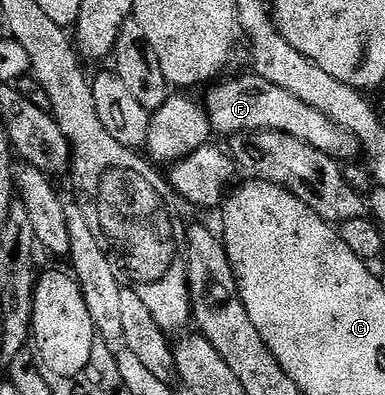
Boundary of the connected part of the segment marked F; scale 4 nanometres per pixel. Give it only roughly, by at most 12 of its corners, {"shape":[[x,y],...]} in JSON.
{"shape":[[247,72],[205,99],[216,135],[268,130],[336,160],[359,141],[285,88]]}

